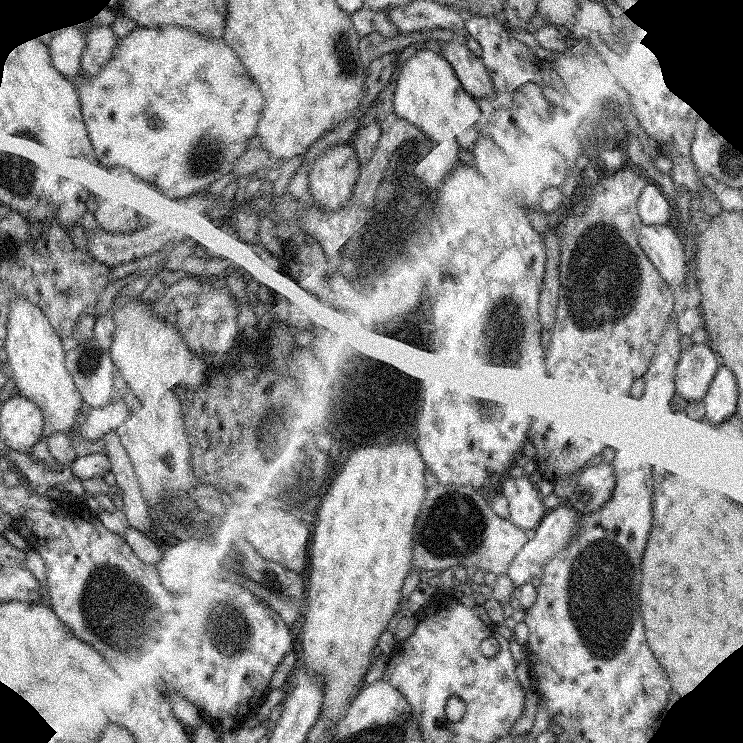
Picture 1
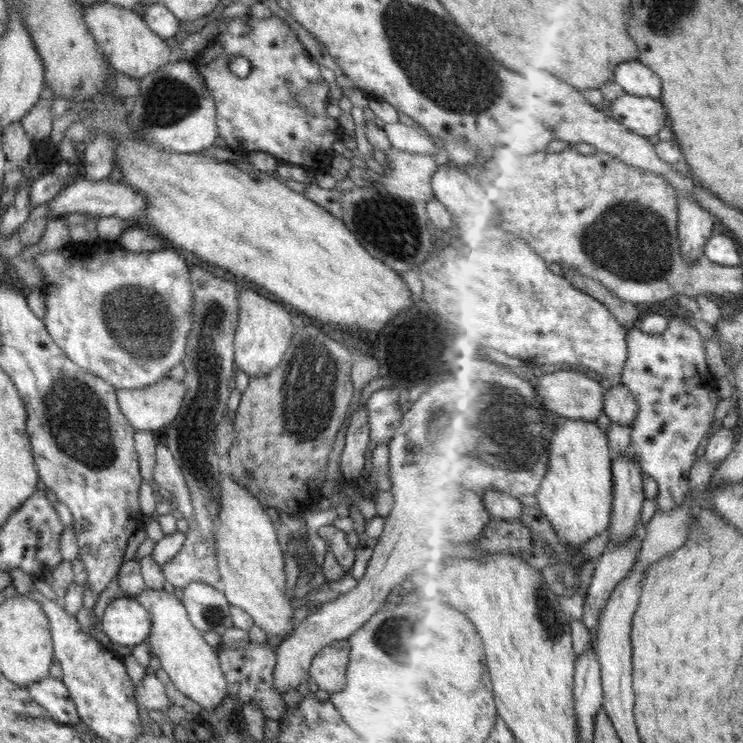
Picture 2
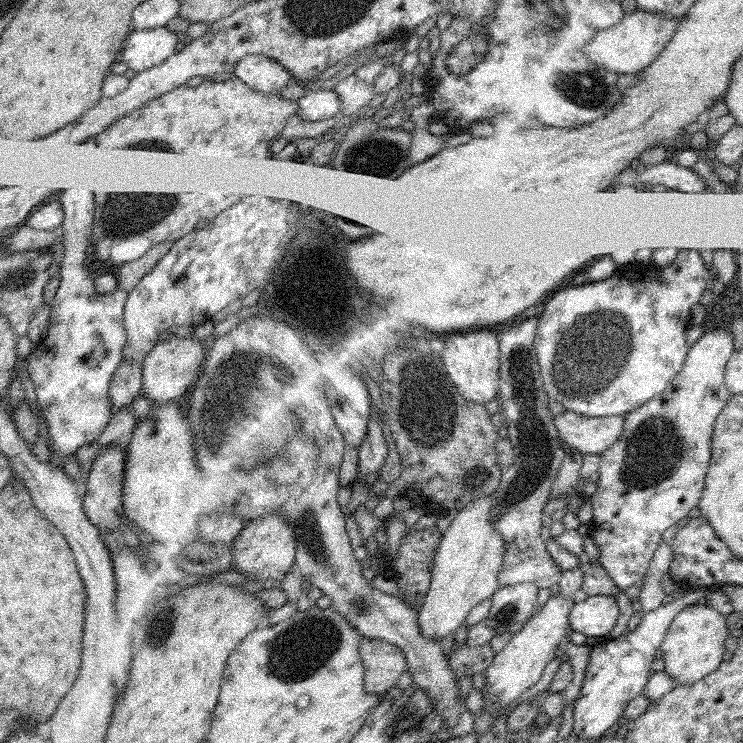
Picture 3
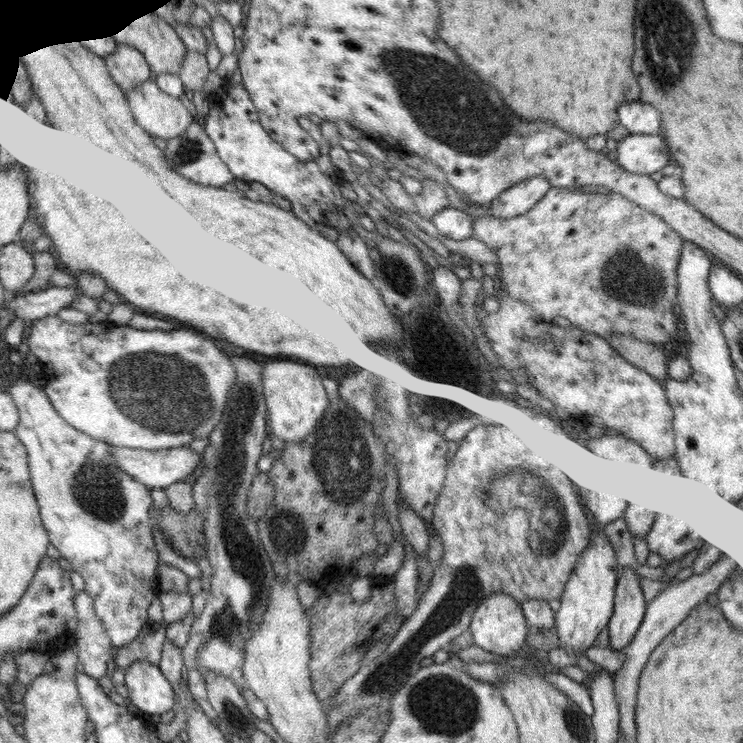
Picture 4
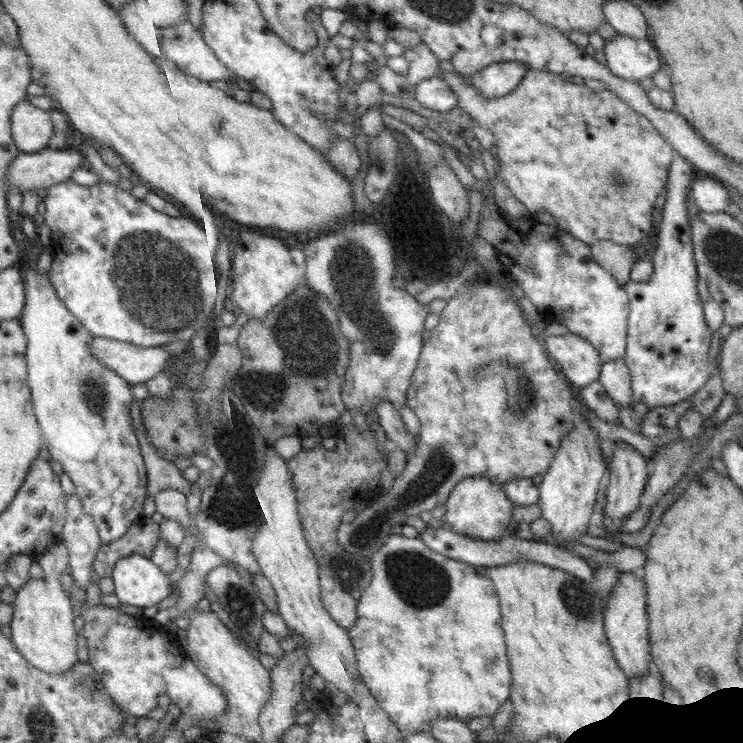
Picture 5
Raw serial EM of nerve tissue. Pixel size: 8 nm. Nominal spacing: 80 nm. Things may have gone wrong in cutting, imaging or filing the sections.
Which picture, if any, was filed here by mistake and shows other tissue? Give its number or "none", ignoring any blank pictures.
none

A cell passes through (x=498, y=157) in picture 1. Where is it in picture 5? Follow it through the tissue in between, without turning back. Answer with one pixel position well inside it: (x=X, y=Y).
(x=615, y=376)

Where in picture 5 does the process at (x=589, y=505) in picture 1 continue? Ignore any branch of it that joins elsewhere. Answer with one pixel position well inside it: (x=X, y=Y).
(x=501, y=78)

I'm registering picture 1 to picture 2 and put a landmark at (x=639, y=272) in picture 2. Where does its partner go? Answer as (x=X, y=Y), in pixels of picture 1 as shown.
(x=584, y=250)

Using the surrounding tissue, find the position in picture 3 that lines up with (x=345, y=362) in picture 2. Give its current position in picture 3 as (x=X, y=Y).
(x=385, y=359)

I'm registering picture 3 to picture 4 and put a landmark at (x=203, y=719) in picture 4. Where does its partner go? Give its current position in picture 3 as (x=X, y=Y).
(x=535, y=629)

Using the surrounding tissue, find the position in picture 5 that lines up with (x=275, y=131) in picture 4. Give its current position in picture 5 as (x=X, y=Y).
(x=277, y=23)

